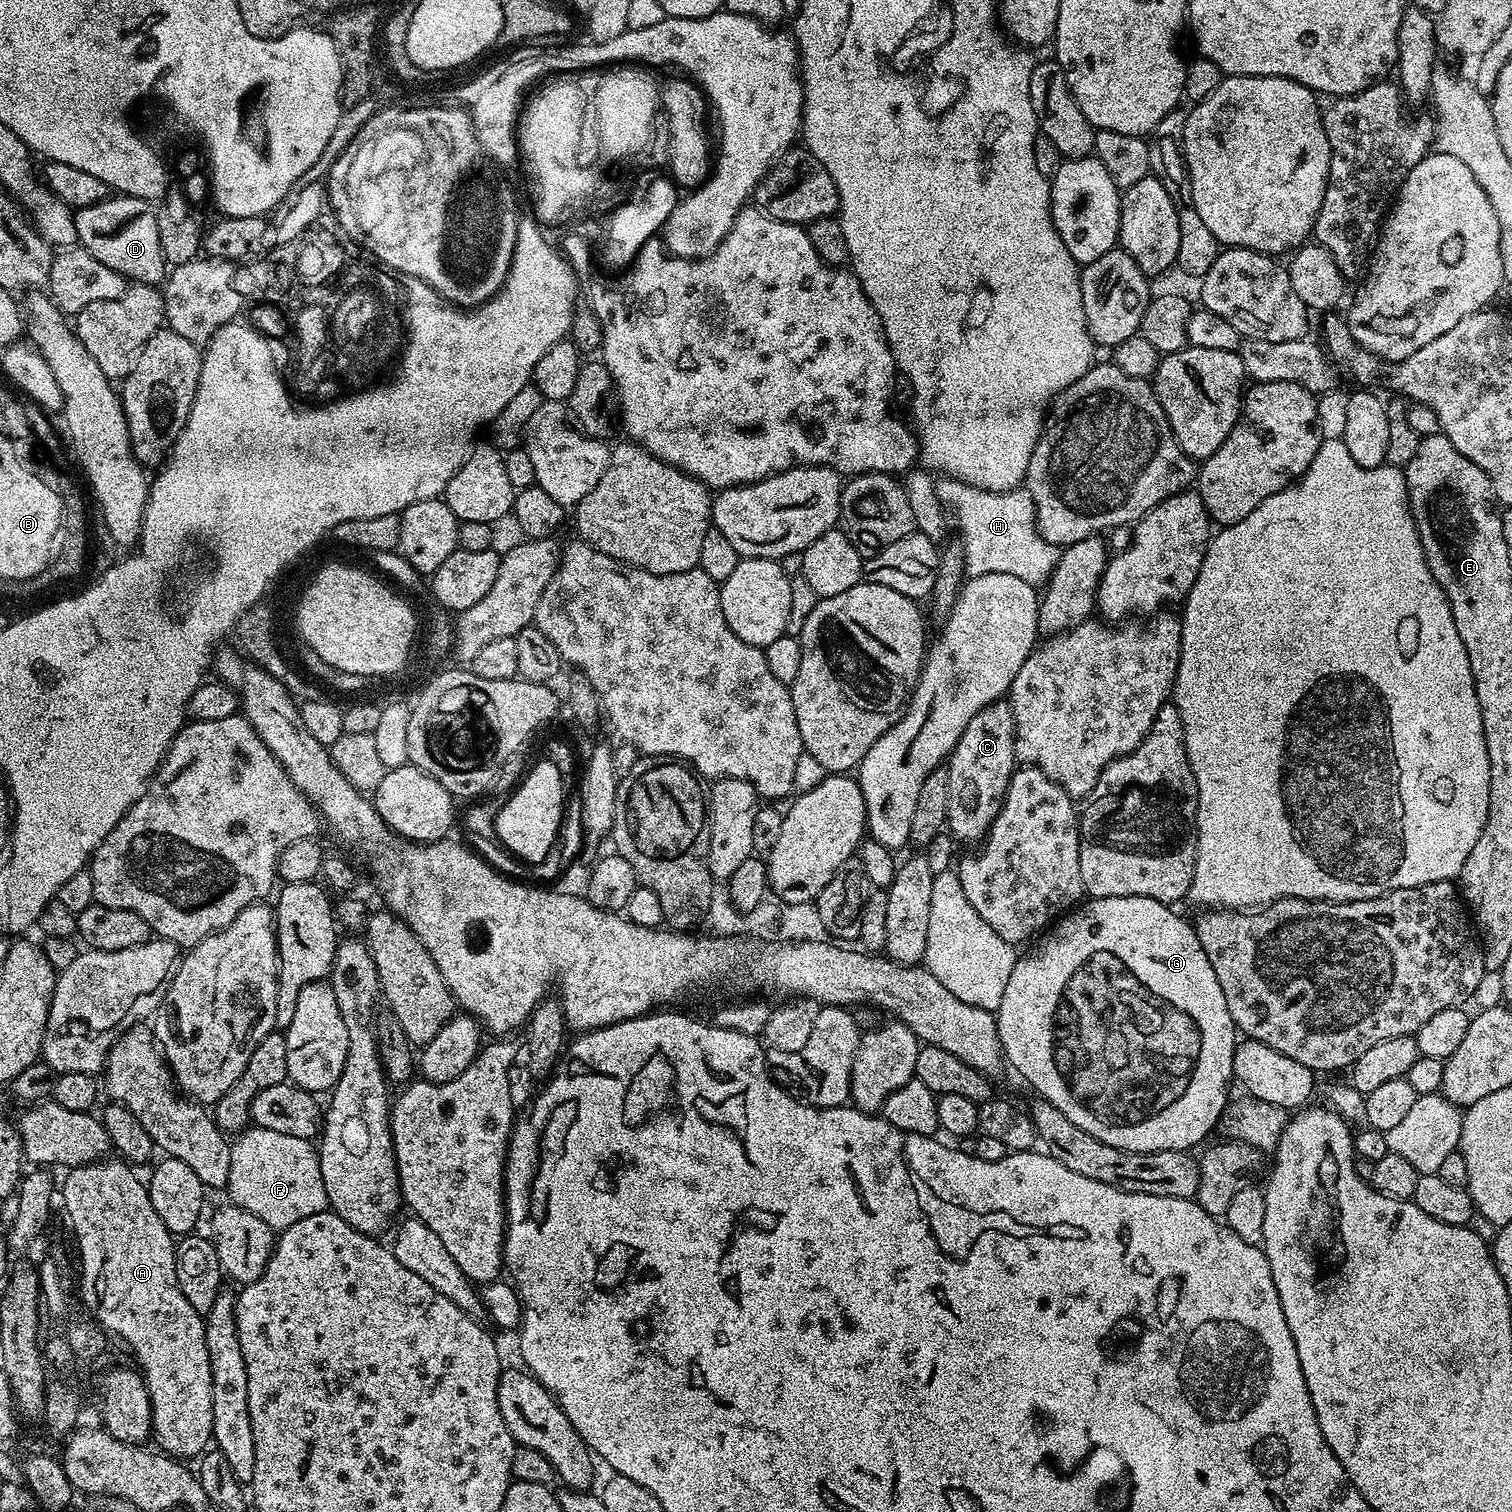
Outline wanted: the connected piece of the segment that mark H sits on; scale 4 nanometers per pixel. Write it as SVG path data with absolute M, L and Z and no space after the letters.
M955 483L954 502L956 508L956 524L960 532L961 558L964 561L964 571L969 577L978 577L988 573L1011 574L1021 578L1033 586L1045 583L1056 568L1059 549L1042 538L1036 530L1036 511L1033 499L1027 489L1015 488L1006 492L990 492L982 488L970 487Z

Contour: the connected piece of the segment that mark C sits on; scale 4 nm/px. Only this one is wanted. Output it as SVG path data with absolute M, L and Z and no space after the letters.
M1007 699L995 700L990 706L974 714L974 718L970 718L970 726L966 726L966 730L953 746L946 767L950 798L950 802L946 802L947 831L952 831L956 836L985 837L988 827L1004 804L1004 795L1008 792L1012 773L1018 767L1016 723Z

